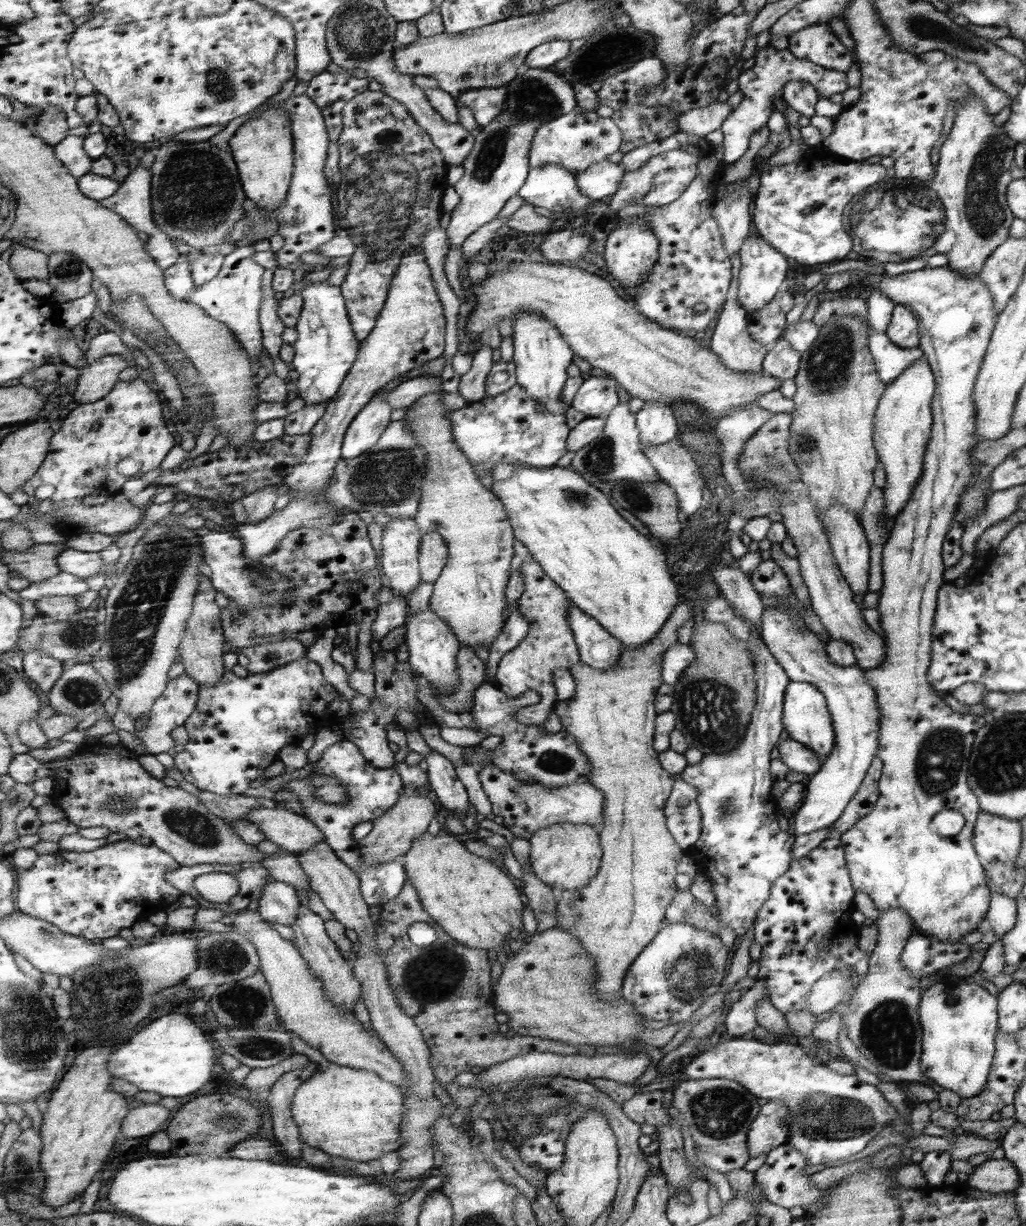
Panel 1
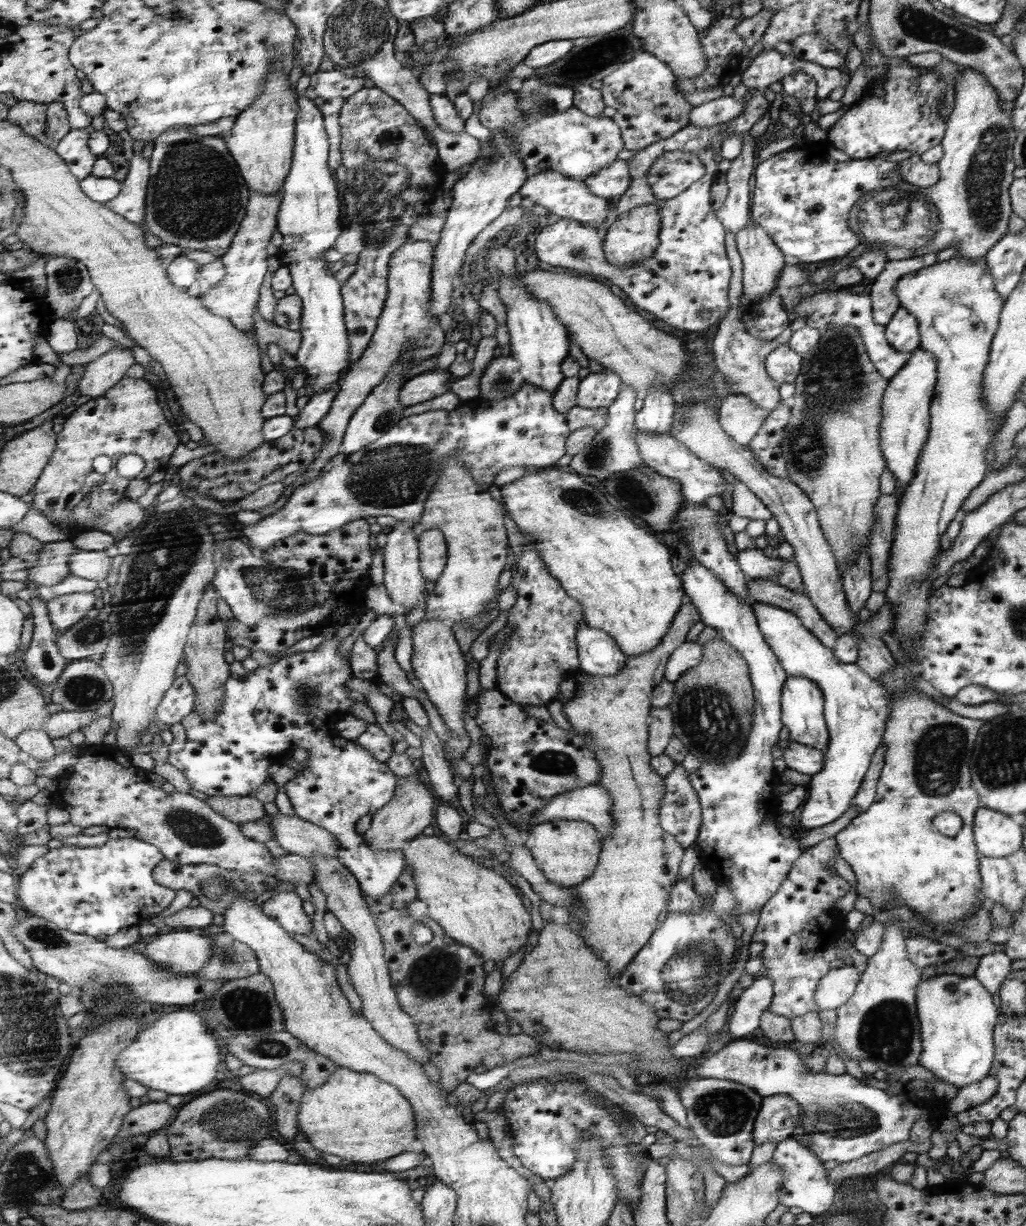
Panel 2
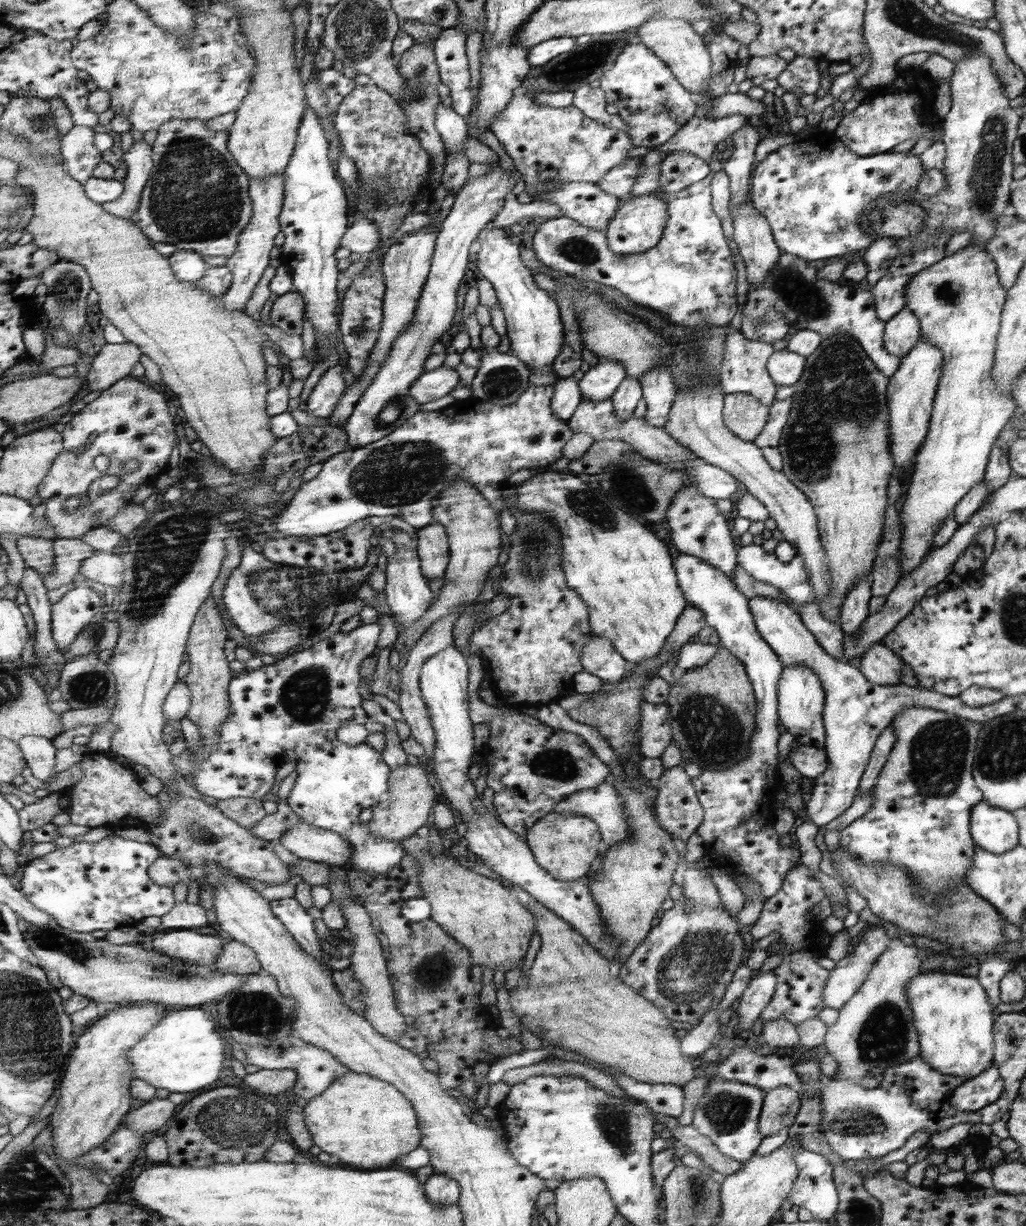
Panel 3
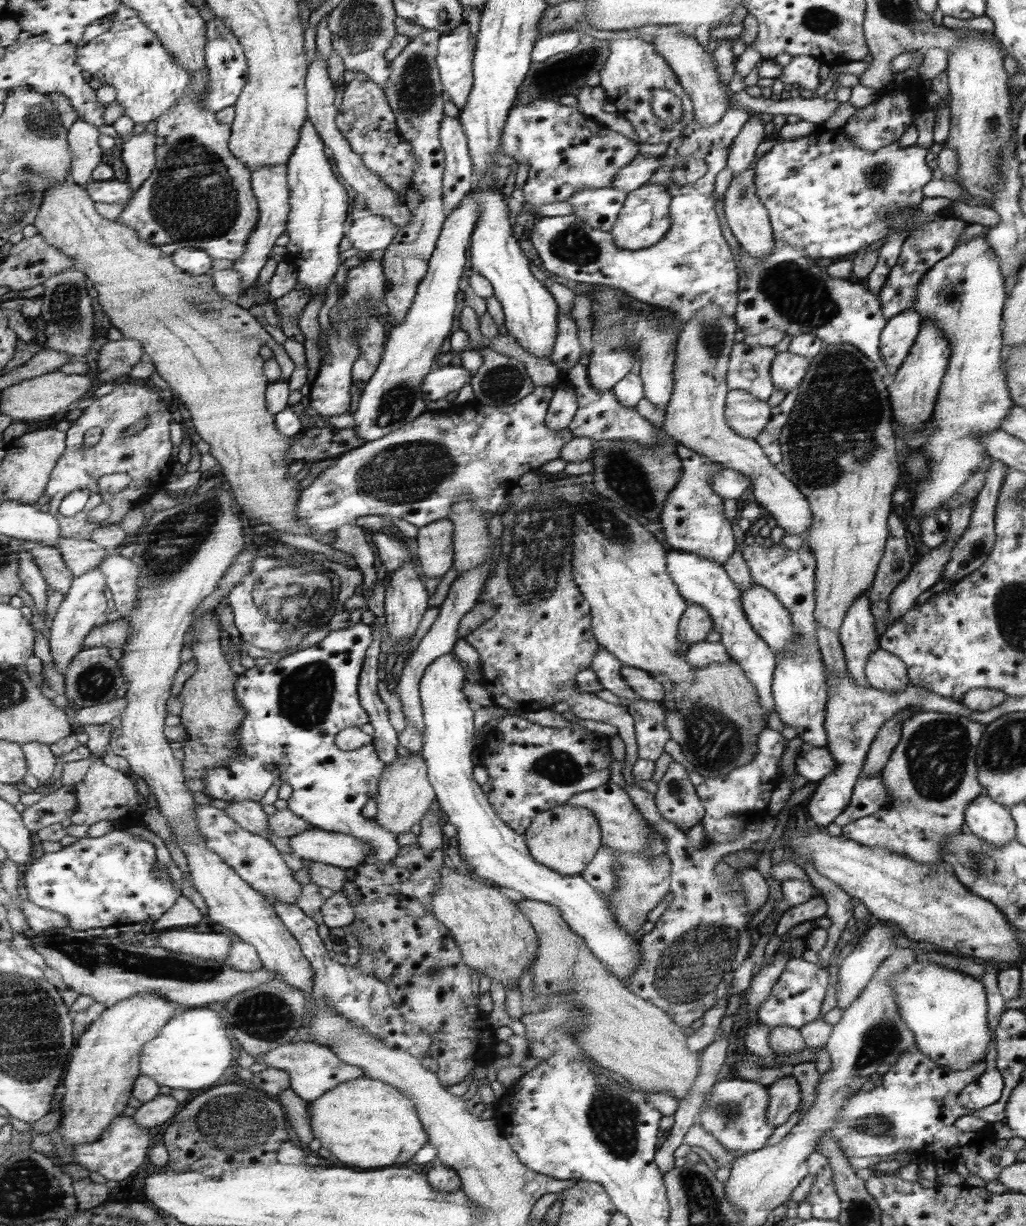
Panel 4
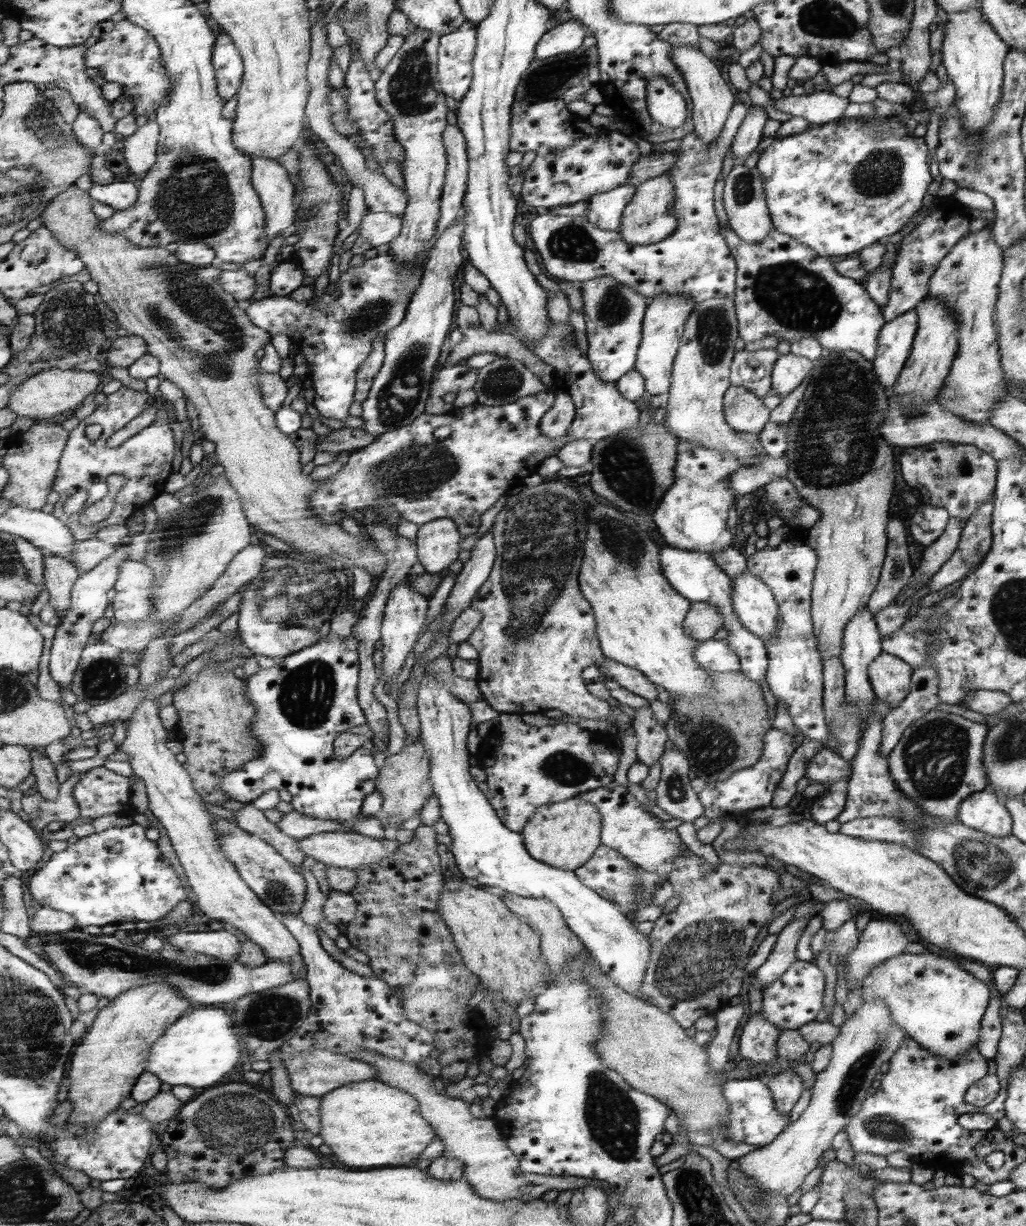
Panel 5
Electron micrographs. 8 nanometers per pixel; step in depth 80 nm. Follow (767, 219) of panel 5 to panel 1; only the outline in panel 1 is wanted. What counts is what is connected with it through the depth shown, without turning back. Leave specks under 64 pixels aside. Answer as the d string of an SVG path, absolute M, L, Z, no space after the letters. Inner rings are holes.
M752 232L740 245L737 255L741 259L741 269L738 277L737 301L742 304L747 314L761 309L770 302L776 293L783 289L789 258L778 252L760 233Z

